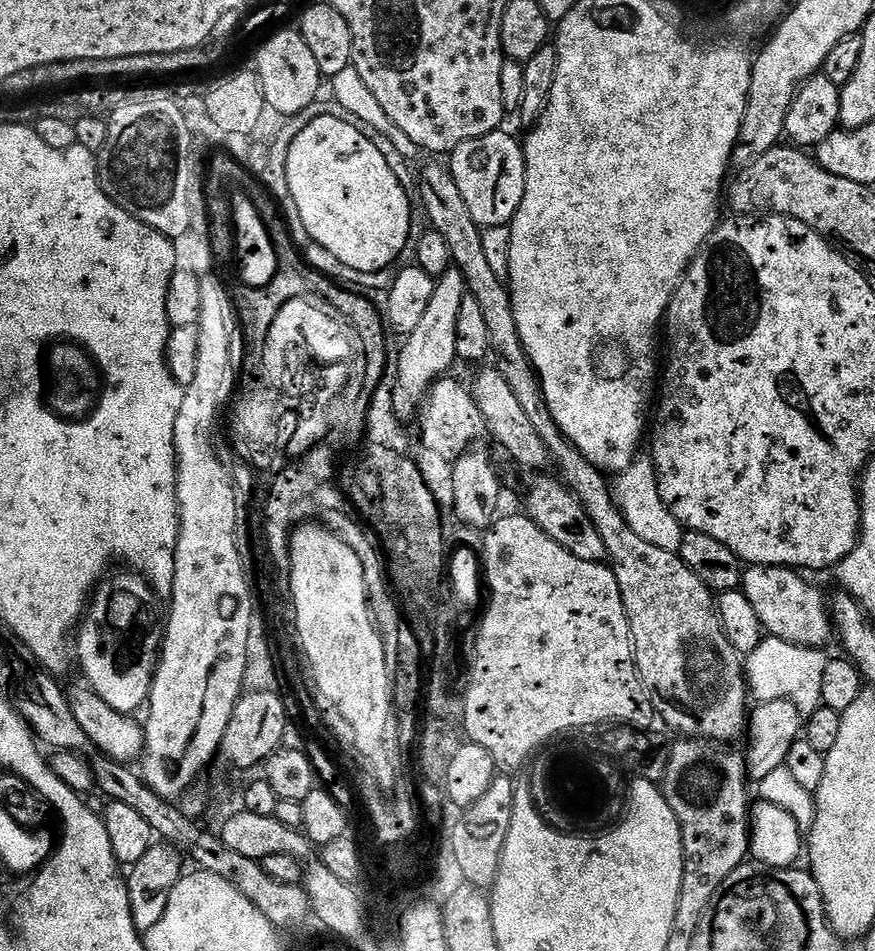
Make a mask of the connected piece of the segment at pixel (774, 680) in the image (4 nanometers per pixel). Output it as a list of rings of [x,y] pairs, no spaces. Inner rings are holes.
[[[779,635],[763,637],[745,657],[745,677],[749,685],[756,686],[762,682],[772,684],[770,698],[786,702],[791,706],[788,712],[796,716],[796,729],[803,733],[809,718],[816,709],[823,705],[821,698],[822,675],[826,672],[831,657],[824,648],[795,645]]]

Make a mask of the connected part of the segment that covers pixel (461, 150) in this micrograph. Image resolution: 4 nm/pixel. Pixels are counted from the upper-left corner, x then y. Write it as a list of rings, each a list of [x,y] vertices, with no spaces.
[[[505,130],[487,132],[484,136],[475,136],[472,140],[462,142],[450,153],[450,169],[458,191],[466,204],[466,210],[470,212],[470,218],[481,229],[500,228],[511,225],[517,212],[522,206],[522,198],[526,190],[526,162],[524,161],[524,149],[521,141],[515,140]]]

